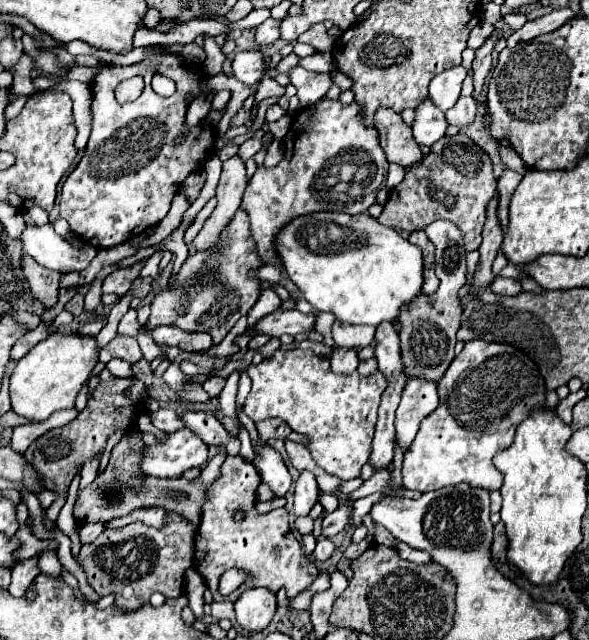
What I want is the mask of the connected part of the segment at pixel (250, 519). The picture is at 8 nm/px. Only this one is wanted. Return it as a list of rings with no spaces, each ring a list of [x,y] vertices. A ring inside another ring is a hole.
[[[227,456],[221,466],[221,478],[207,492],[201,526],[195,536],[195,568],[205,578],[209,590],[213,592],[213,600],[217,602],[227,600],[227,596],[219,594],[219,578],[230,568],[241,568],[251,574],[251,578],[229,596],[233,602],[241,596],[241,592],[255,587],[266,587],[275,593],[285,588],[288,598],[293,599],[301,590],[309,588],[319,574],[315,564],[309,562],[307,556],[303,558],[301,546],[291,532],[285,508],[277,508],[267,514],[257,514],[253,510],[259,482],[259,472],[251,462],[241,456]],[[237,512],[243,512],[243,520],[233,518]],[[273,546],[277,546],[277,552]]]

